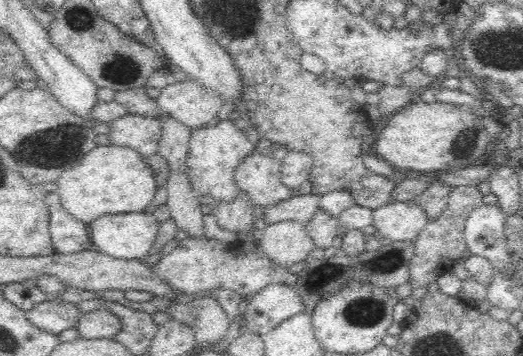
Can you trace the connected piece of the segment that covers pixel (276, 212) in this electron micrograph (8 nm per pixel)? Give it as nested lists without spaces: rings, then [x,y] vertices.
[[[316,194],[299,195],[265,207],[263,210],[263,225],[279,221],[297,221],[306,225],[317,212],[321,196]]]

